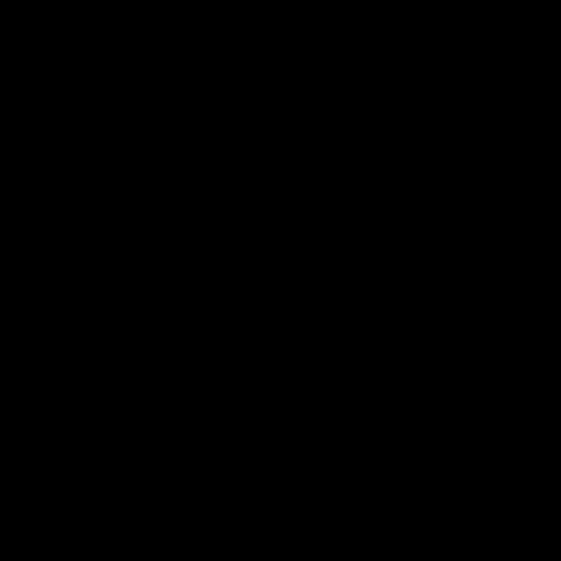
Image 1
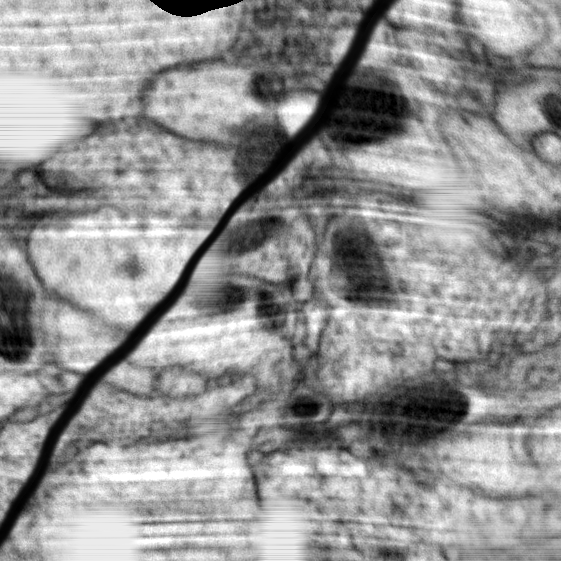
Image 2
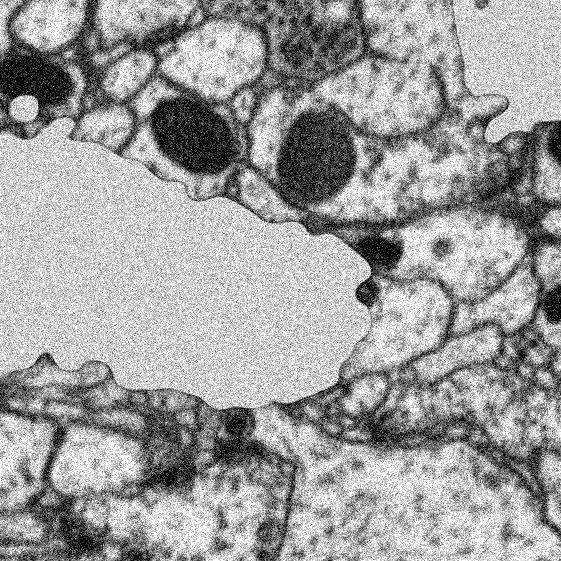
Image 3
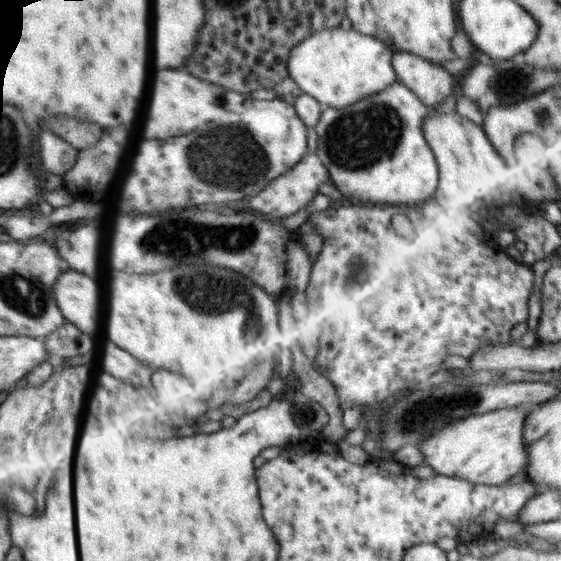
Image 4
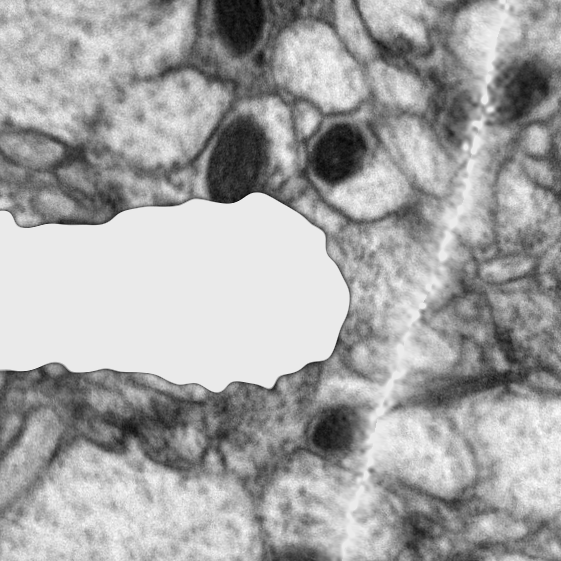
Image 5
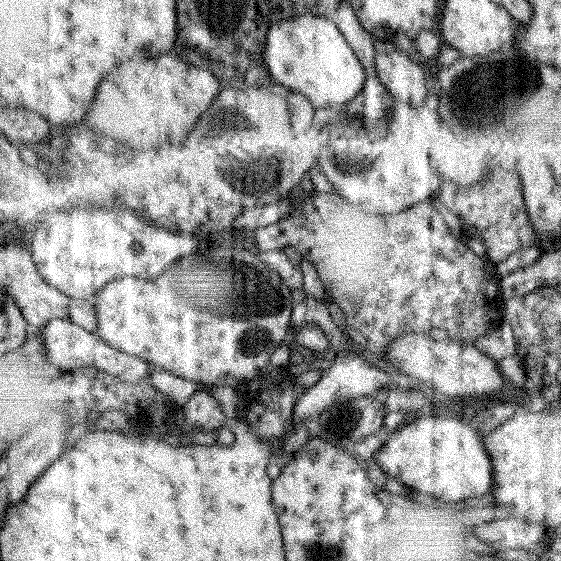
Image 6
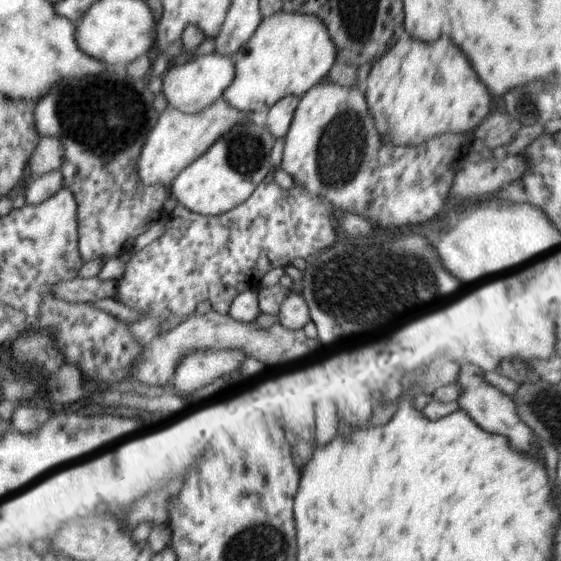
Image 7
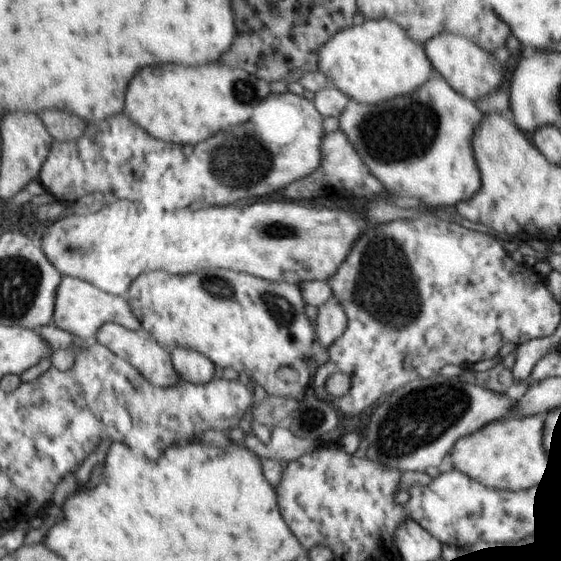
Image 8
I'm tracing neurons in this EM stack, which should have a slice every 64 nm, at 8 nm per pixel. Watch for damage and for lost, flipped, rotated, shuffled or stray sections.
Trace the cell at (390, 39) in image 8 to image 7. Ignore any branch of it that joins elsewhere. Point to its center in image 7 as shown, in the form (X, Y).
(287, 55)

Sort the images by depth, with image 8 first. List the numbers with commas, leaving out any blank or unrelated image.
8, 2, 4, 3, 6, 5, 7

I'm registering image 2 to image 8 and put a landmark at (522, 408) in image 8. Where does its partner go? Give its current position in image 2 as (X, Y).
(519, 414)

